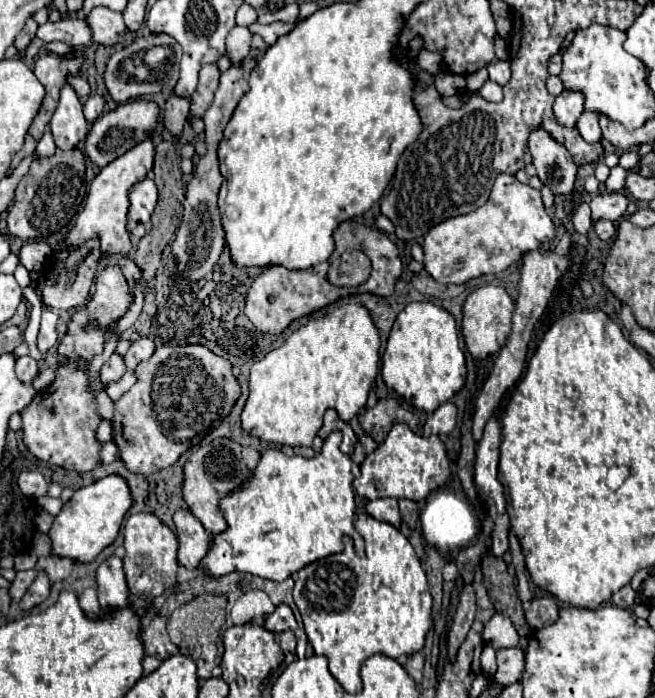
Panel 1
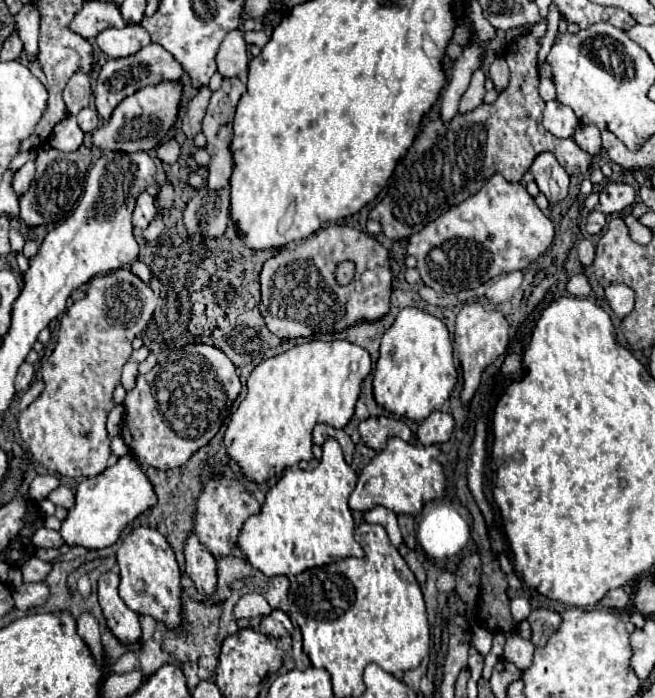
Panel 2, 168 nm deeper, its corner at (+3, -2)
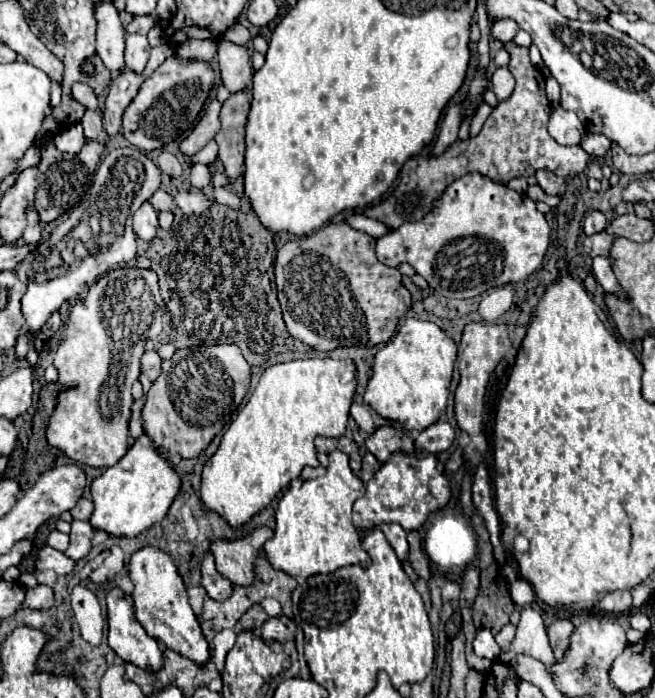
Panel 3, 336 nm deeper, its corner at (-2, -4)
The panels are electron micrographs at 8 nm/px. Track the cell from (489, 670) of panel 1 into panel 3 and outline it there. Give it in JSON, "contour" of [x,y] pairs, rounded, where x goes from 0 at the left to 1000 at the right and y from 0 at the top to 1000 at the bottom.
{"contour":[[[733,900],[733,903],[730,903],[730,908],[727,908],[727,914],[724,914],[721,926],[724,926],[727,940],[733,940],[733,943],[757,946],[757,943],[760,943],[760,937],[763,937],[763,926],[757,923],[757,917],[754,917],[751,905],[748,905],[748,903],[742,903],[742,900]]]}

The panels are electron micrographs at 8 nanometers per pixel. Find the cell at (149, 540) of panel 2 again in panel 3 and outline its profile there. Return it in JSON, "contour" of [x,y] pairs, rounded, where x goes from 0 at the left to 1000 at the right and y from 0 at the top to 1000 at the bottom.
{"contour":[[[232,782],[217,785],[208,794],[202,794],[198,828],[205,834],[202,857],[208,868],[208,883],[211,883],[211,891],[220,897],[220,903],[226,905],[226,911],[247,920],[256,931],[266,931],[281,943],[299,948],[302,954],[311,954],[321,946],[321,928],[308,908],[302,885],[290,871],[281,834],[272,825],[272,817],[263,799],[241,785],[232,785]]]}

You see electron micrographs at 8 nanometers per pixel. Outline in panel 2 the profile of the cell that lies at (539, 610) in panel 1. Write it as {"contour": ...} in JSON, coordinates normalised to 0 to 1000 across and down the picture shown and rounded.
{"contour":[[[820,871],[820,874],[811,874],[805,891],[811,897],[811,920],[817,926],[829,926],[835,920],[835,914],[853,900],[856,883],[844,874]]]}

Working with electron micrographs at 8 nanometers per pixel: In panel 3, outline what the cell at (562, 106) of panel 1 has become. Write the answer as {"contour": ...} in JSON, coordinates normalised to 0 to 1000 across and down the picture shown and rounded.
{"contour":[[[849,152],[840,163],[837,189],[852,206],[876,209],[876,206],[885,206],[885,198],[892,192],[892,181],[876,160]]]}

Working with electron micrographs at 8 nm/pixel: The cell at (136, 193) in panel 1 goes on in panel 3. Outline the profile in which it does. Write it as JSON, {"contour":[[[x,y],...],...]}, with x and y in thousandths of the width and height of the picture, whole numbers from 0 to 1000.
{"contour":[[[220,289],[205,304],[205,332],[220,347],[229,347],[238,338],[241,330],[241,304],[232,298],[229,289]]]}

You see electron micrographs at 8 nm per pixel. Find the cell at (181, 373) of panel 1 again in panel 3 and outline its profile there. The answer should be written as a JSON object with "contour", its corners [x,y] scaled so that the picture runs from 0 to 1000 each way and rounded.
{"contour":[[[308,493],[272,501],[260,516],[247,521],[247,536],[223,564],[223,579],[217,587],[220,616],[235,630],[235,639],[253,656],[263,653],[296,656],[321,636],[321,630],[342,613],[342,607],[351,605],[354,590],[369,576],[379,553],[382,553],[382,521],[373,516],[360,493],[330,493],[330,496]]]}

